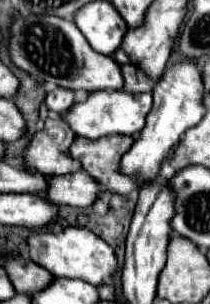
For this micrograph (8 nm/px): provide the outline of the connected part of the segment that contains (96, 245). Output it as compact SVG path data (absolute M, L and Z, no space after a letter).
M65 227L59 233L45 231L45 233L31 233L29 235L29 257L37 265L45 267L55 277L71 277L71 279L83 279L91 285L105 283L113 271L117 269L117 259L113 249L95 233L89 233L89 229L81 227Z

